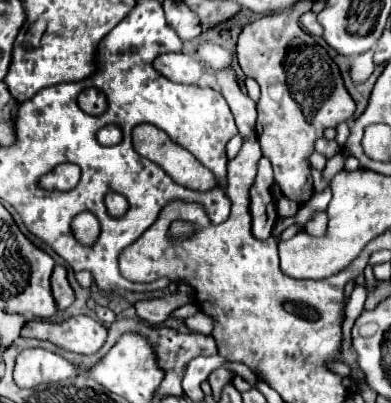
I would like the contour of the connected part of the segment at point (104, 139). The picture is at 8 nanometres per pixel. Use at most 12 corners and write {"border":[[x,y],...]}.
{"border":[[107,125],[97,133],[101,145],[117,145],[121,129]]}

